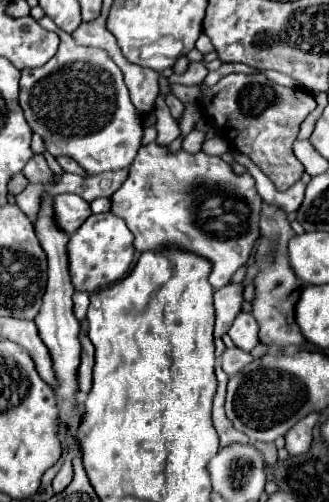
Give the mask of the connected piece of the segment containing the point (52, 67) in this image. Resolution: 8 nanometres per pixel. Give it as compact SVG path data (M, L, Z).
M47 16L39 20L43 28L49 28L59 34L61 44L57 54L41 68L21 70L21 92L19 92L19 104L25 112L25 120L31 126L33 132L37 132L47 150L53 156L69 156L75 162L79 162L89 176L107 172L107 170L119 170L125 166L131 166L143 136L143 124L135 112L135 106L129 100L129 90L123 82L119 66L105 54L105 50L99 48L83 48L73 42L71 34L63 32L59 26L55 26Z

